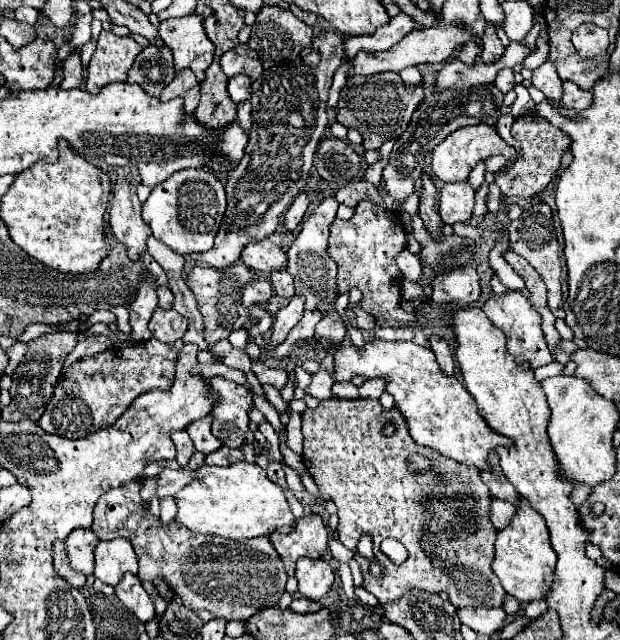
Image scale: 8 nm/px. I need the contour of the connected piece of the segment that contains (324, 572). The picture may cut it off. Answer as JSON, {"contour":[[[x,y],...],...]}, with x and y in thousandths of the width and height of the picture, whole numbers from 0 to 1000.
{"contour":[[[482,872],[476,900],[482,906],[482,925],[502,938],[518,938],[531,925],[540,903],[531,878],[502,872]]]}

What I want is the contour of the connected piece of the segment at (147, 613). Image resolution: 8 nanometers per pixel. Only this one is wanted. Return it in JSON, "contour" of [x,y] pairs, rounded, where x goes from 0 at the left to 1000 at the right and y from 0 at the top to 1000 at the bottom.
{"contour":[[[198,897],[195,909],[185,916],[189,934],[198,941],[198,947],[221,963],[227,972],[240,972],[250,966],[250,950],[240,934],[240,928],[231,922],[227,906],[215,897]]]}

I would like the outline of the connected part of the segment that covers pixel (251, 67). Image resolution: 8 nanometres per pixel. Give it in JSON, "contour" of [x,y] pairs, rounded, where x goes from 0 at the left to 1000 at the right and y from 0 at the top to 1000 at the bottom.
{"contour":[[[385,69],[382,75],[376,75],[356,88],[356,109],[369,122],[376,122],[382,116],[395,116],[405,125],[411,125],[421,119],[424,103],[421,103],[418,88],[398,69]]]}

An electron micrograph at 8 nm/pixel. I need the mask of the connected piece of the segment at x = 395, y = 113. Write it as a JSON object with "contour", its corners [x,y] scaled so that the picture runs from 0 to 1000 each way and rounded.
{"contour":[[[611,113],[602,119],[566,119],[544,159],[544,191],[560,200],[576,200],[585,213],[589,234],[611,234],[618,222],[640,219],[660,197],[663,178],[685,150],[682,128],[663,144],[653,138],[640,113]]]}

